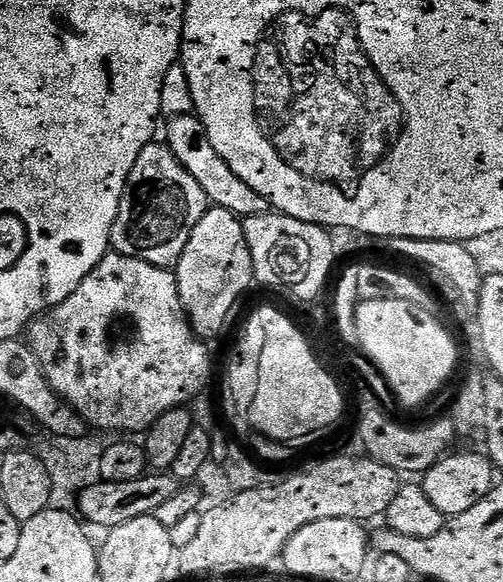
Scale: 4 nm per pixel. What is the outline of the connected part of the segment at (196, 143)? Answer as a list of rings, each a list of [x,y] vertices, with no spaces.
[[[197,115],[171,116],[165,121],[164,132],[165,128],[164,143],[172,150],[172,154],[176,154],[176,162],[180,162],[180,166],[184,166],[184,170],[188,170],[188,174],[192,174],[196,182],[200,182],[207,201],[213,207],[233,212],[239,218],[271,211],[268,201],[260,194],[256,194],[256,190],[252,190],[252,186],[248,186],[248,182],[244,182],[244,178],[240,178],[240,174],[236,174],[232,166],[228,166],[224,158],[220,158],[220,154],[216,154]]]

